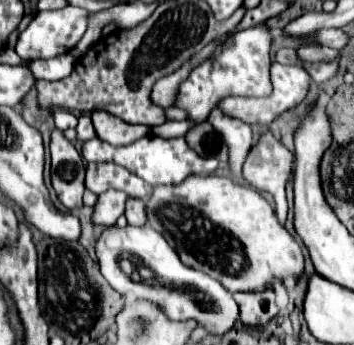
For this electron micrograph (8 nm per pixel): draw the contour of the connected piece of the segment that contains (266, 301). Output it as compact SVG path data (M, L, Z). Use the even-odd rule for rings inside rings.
M267 287L267 291L233 293L233 299L239 305L239 317L245 325L265 325L279 311L275 305L275 293L271 287Z

